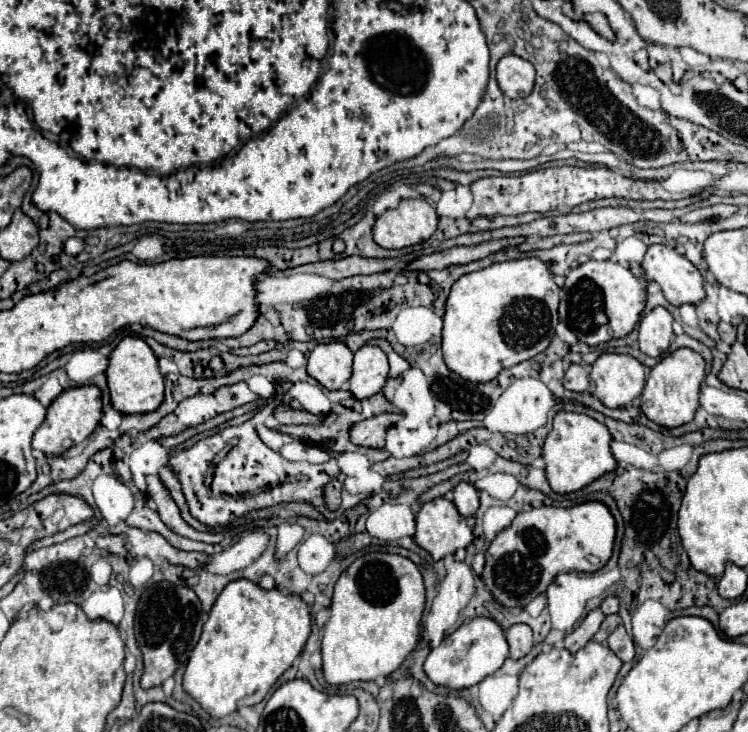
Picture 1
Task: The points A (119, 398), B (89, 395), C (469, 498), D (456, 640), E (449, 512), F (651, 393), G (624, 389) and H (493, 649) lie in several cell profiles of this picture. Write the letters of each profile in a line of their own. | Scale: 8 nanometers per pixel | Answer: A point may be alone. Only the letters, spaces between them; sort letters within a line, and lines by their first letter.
A
B
C
D H
E
F
G

